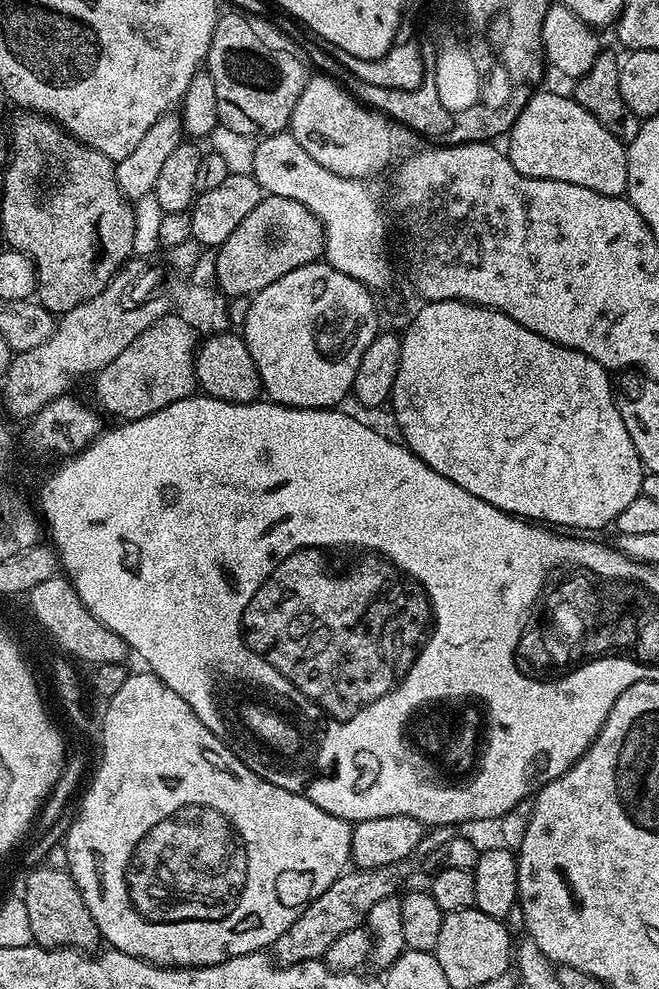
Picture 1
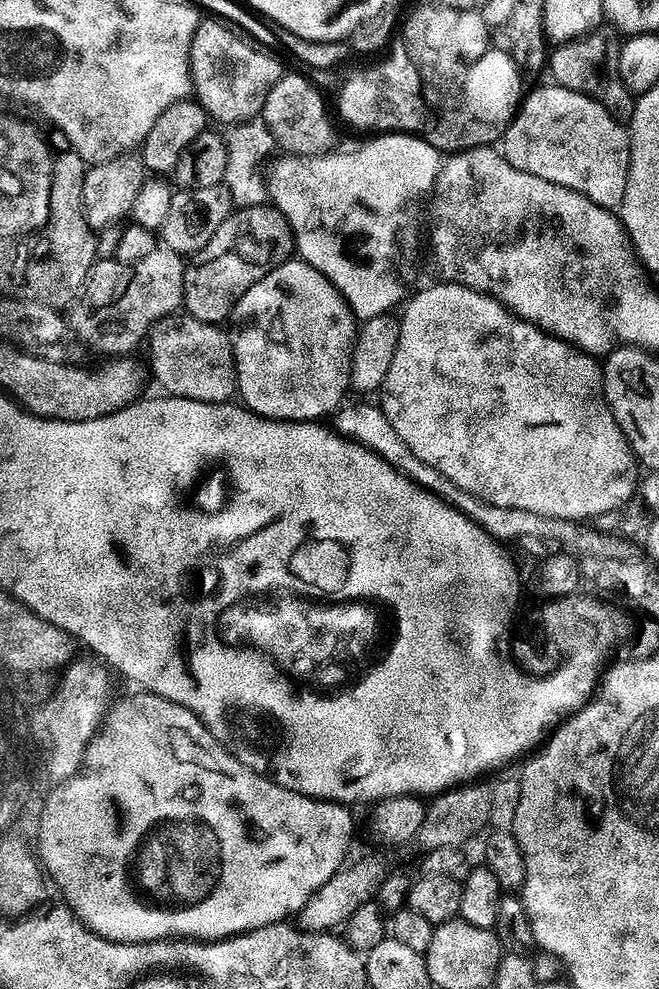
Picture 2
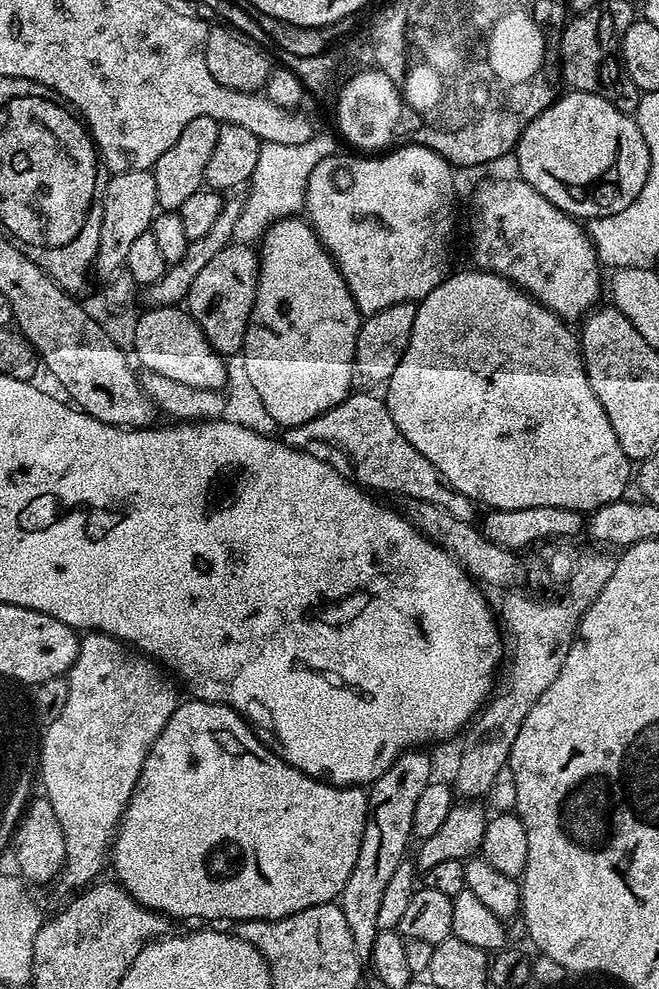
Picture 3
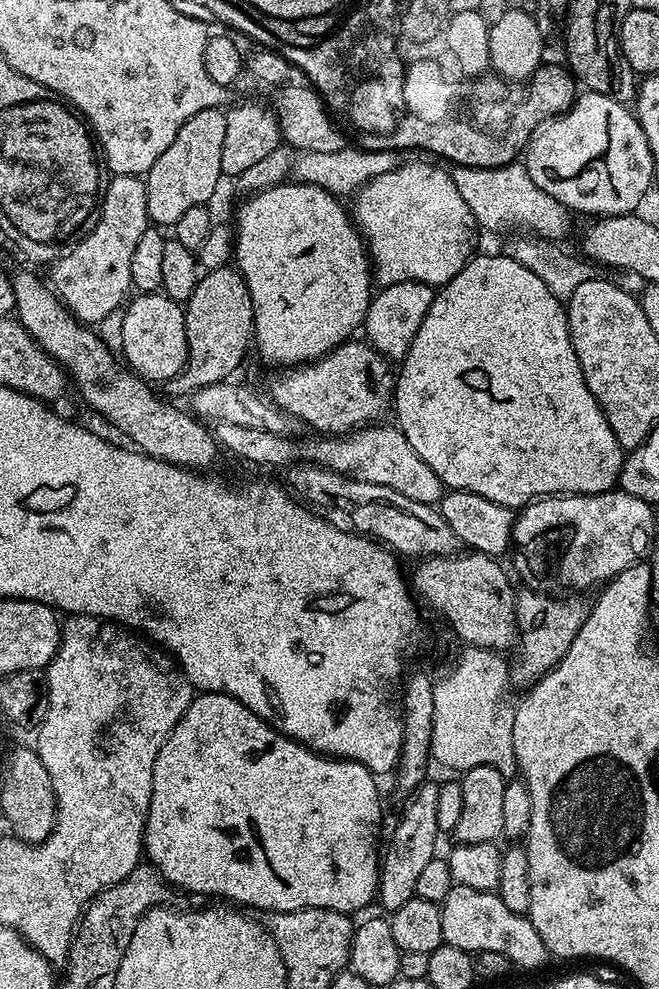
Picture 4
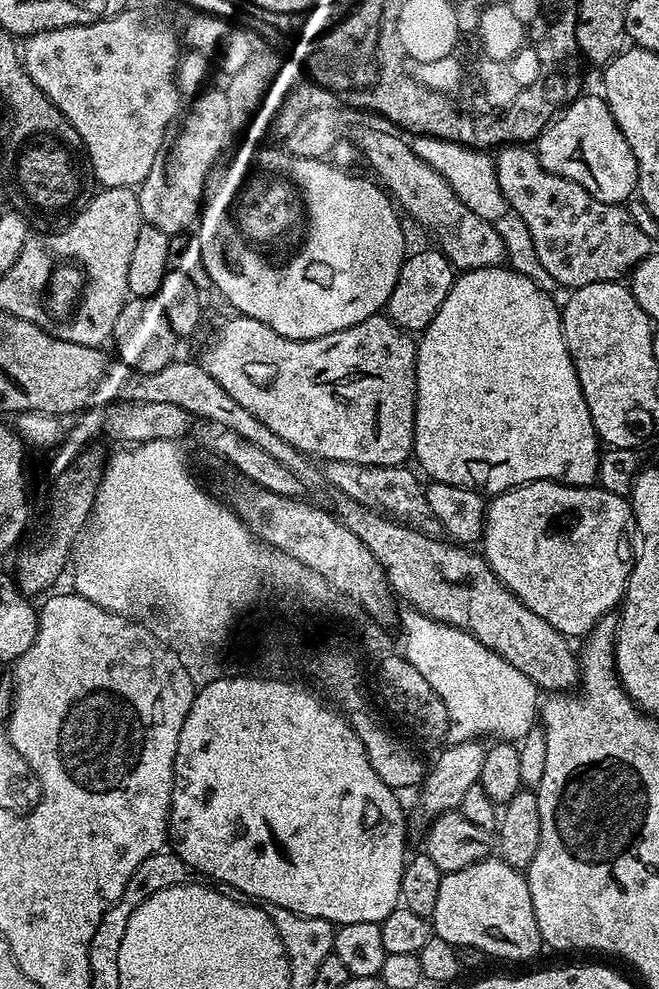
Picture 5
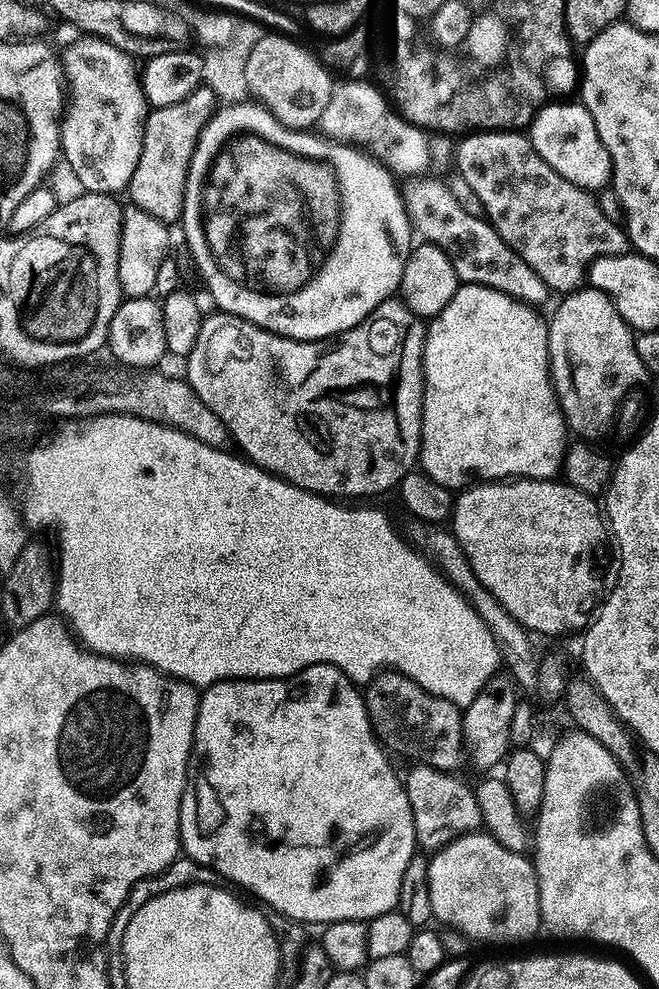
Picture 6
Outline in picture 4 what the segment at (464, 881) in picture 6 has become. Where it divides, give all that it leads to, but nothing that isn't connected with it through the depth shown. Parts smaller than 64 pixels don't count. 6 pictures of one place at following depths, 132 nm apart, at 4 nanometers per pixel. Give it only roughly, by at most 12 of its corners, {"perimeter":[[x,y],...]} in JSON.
{"perimeter":[[453,884],[444,943],[540,968],[548,947],[496,892]]}

